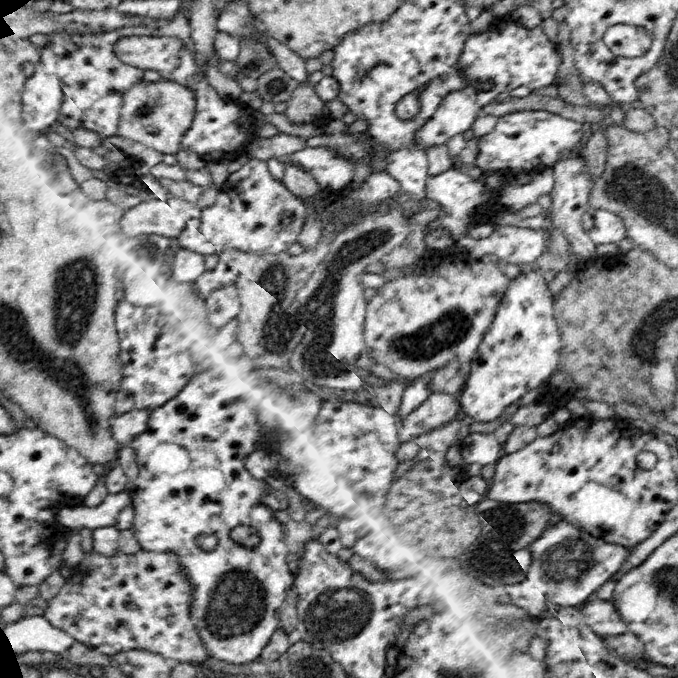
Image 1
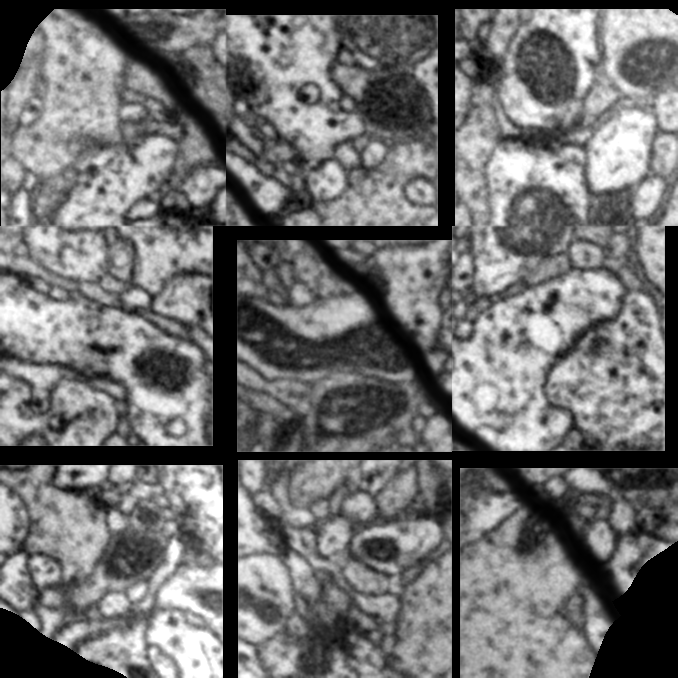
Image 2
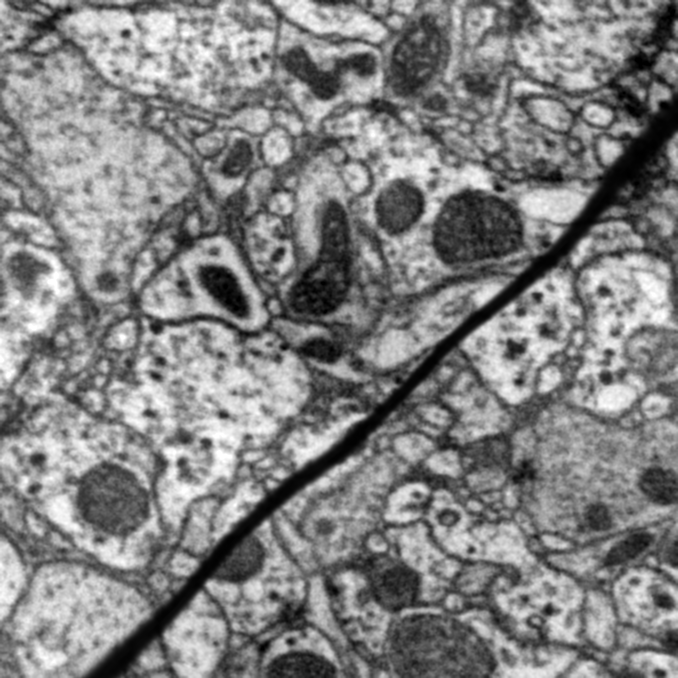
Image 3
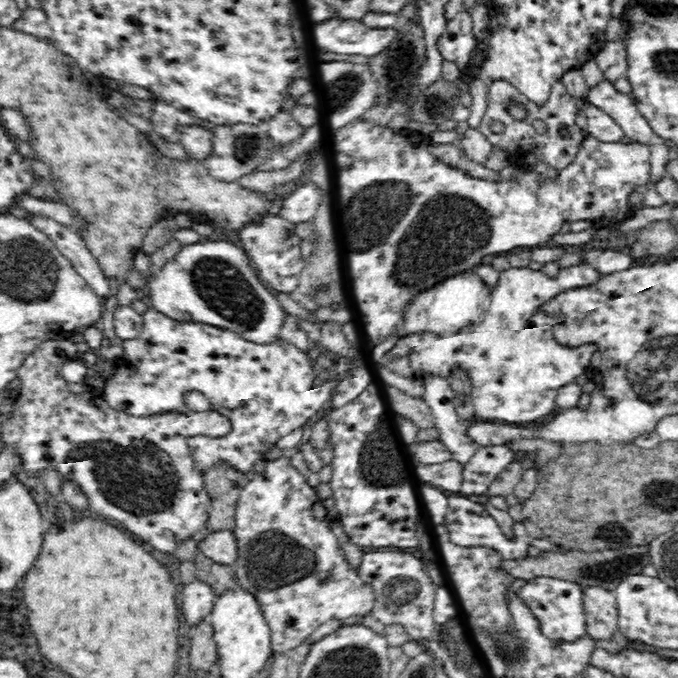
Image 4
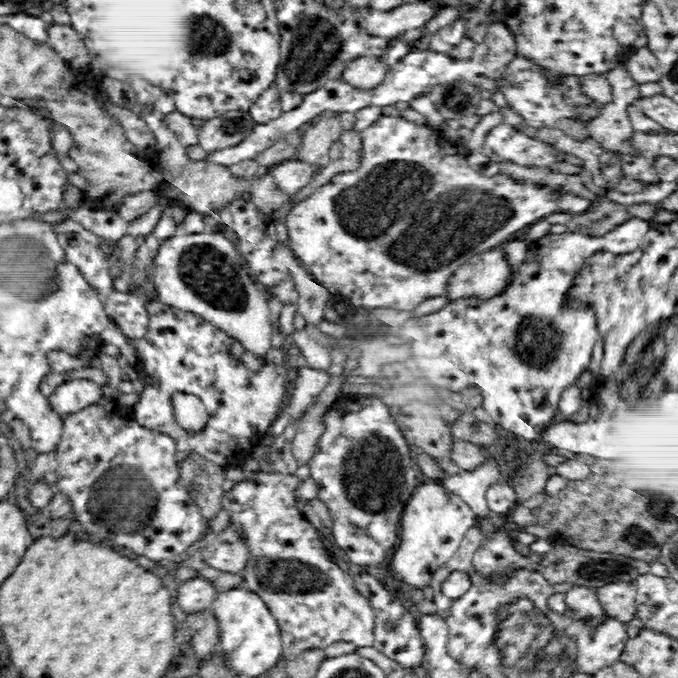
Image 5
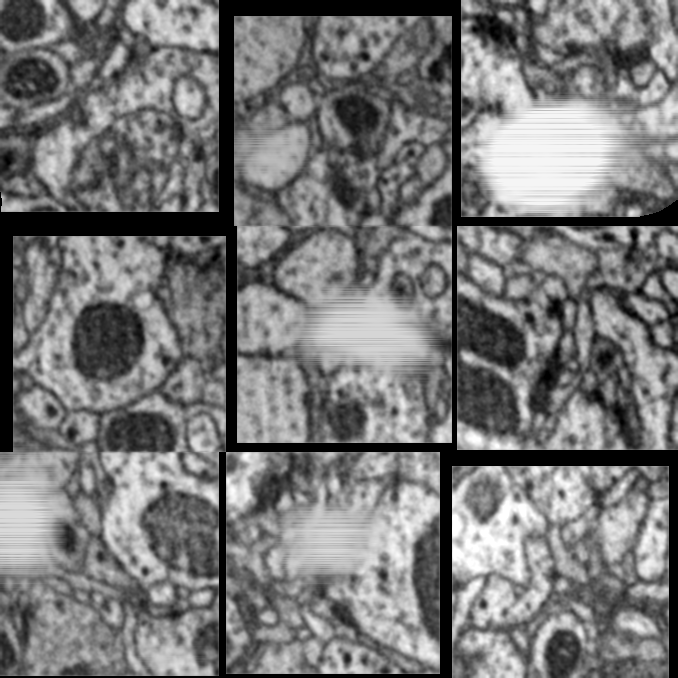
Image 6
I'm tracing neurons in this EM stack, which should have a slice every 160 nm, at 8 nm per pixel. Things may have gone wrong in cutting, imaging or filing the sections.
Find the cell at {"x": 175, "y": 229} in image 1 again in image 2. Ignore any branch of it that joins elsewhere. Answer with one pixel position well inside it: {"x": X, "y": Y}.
{"x": 365, "y": 579}

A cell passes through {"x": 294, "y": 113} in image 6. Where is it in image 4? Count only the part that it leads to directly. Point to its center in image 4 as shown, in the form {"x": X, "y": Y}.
{"x": 199, "y": 599}

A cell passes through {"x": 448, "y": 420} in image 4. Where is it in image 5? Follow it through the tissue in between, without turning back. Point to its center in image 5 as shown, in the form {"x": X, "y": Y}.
{"x": 471, "y": 487}

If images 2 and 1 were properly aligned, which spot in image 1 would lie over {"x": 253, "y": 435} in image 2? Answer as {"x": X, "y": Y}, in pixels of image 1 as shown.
{"x": 304, "y": 193}

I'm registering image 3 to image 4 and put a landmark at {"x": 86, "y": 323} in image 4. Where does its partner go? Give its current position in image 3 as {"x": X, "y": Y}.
{"x": 90, "y": 333}

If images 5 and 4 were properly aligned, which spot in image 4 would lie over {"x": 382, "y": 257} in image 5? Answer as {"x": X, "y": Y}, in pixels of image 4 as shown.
{"x": 369, "y": 281}

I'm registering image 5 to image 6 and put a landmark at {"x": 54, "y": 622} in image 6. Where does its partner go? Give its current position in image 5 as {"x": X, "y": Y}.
{"x": 582, "y": 519}

